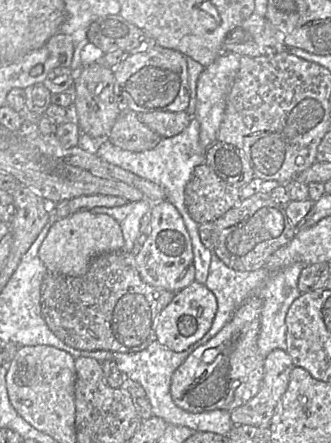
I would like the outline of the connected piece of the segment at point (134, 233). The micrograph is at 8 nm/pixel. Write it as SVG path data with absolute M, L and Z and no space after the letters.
M143 199L136 202L128 202L123 206L112 208L94 207L90 211L97 214L106 214L114 218L122 231L124 238L124 248L122 251L131 252L140 232L141 218L150 212L151 202Z

